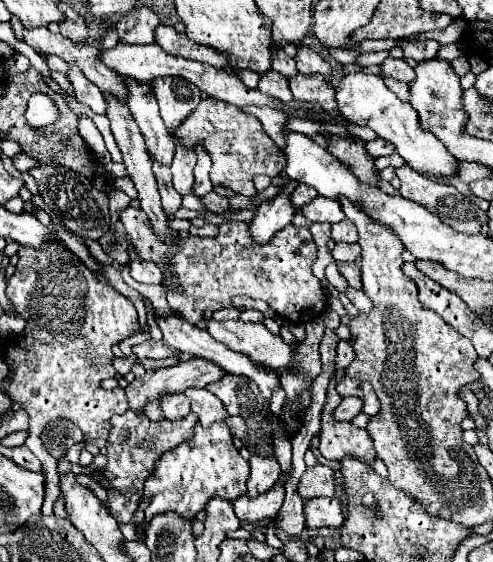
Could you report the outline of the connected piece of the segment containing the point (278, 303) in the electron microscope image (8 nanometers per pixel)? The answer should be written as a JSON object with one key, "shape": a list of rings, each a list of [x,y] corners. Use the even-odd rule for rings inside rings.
{"shape":[[[128,207],[120,211],[120,221],[126,227],[134,253],[140,259],[160,265],[164,269],[166,281],[178,281],[178,285],[166,285],[166,299],[168,307],[188,323],[200,323],[204,309],[216,311],[234,307],[232,299],[236,295],[262,299],[270,305],[272,311],[276,311],[276,315],[290,319],[292,323],[312,319],[326,309],[326,293],[310,269],[316,259],[316,245],[308,229],[290,225],[274,235],[270,243],[258,245],[248,233],[248,223],[220,225],[218,235],[210,239],[194,235],[186,239],[166,235],[166,239],[162,239],[154,235],[150,219],[146,219],[142,209]]]}

